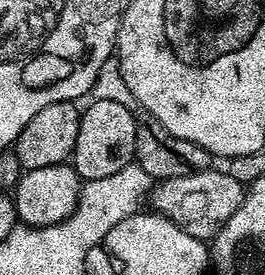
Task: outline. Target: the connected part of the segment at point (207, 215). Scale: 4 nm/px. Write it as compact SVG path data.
M208 169L194 171L185 177L169 177L160 179L152 186L149 196L149 207L159 215L164 215L174 226L185 229L187 235L192 235L204 241L214 240L215 234L237 213L245 194L244 184L233 181L226 170Z

